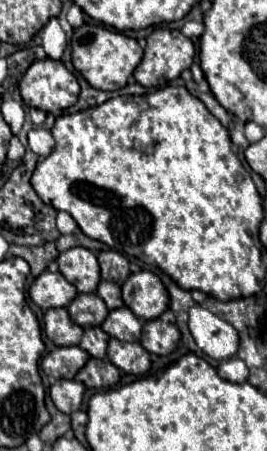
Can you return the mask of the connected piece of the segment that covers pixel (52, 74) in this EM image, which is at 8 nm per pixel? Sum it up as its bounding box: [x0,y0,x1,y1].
[19,59,79,115]

